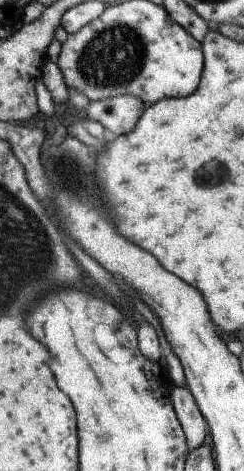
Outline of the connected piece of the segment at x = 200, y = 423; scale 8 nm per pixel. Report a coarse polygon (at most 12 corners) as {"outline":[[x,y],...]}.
{"outline":[[186,386],[169,392],[189,451],[206,441],[206,422]]}

